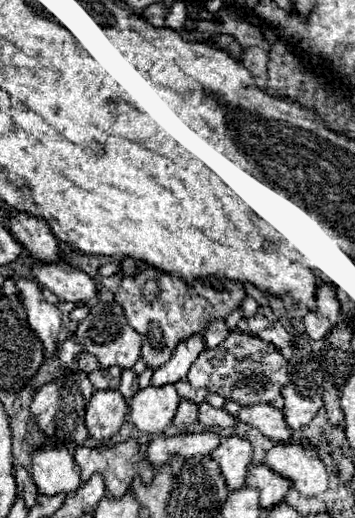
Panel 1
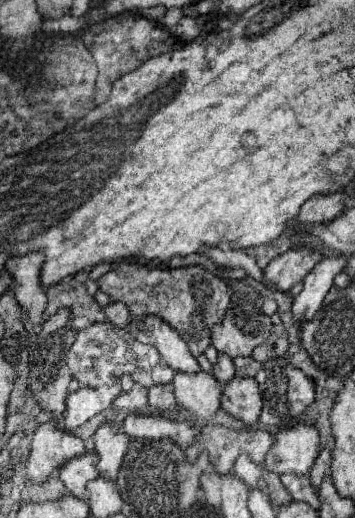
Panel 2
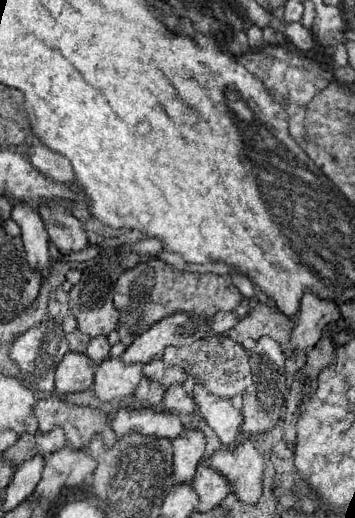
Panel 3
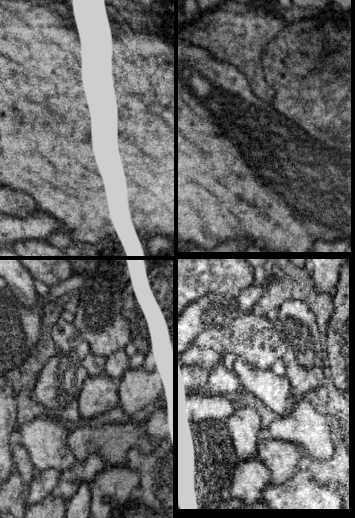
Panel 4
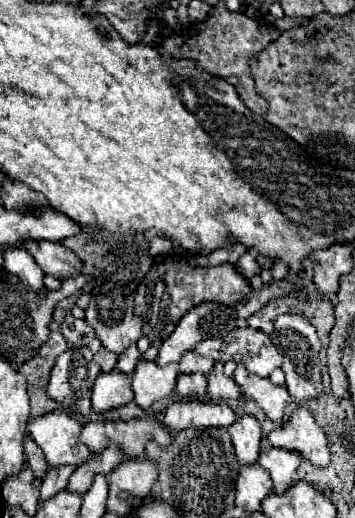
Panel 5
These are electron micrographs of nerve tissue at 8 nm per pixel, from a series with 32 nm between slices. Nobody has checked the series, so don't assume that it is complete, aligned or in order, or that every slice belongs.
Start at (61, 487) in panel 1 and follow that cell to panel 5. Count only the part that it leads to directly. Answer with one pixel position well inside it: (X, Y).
(57, 434)

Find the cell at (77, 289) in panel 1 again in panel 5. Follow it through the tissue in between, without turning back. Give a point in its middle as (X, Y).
(56, 260)

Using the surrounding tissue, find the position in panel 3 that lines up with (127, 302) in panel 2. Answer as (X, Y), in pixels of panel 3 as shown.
(211, 310)

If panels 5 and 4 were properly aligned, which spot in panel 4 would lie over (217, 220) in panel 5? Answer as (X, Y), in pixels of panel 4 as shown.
(226, 210)

